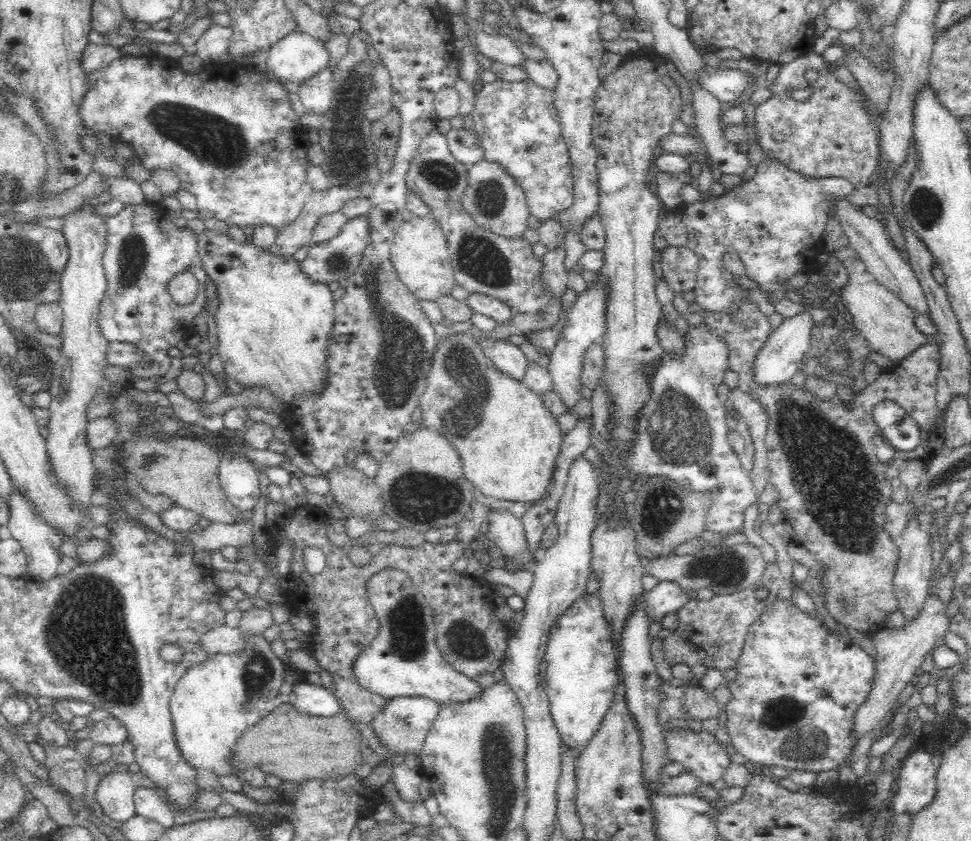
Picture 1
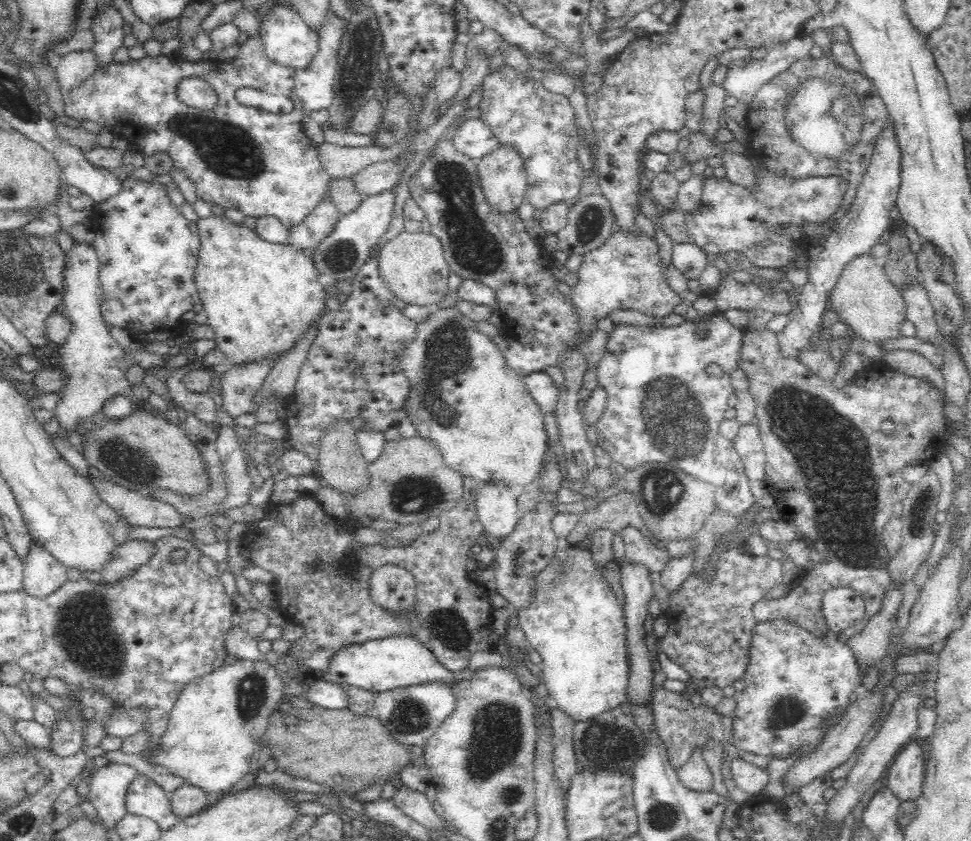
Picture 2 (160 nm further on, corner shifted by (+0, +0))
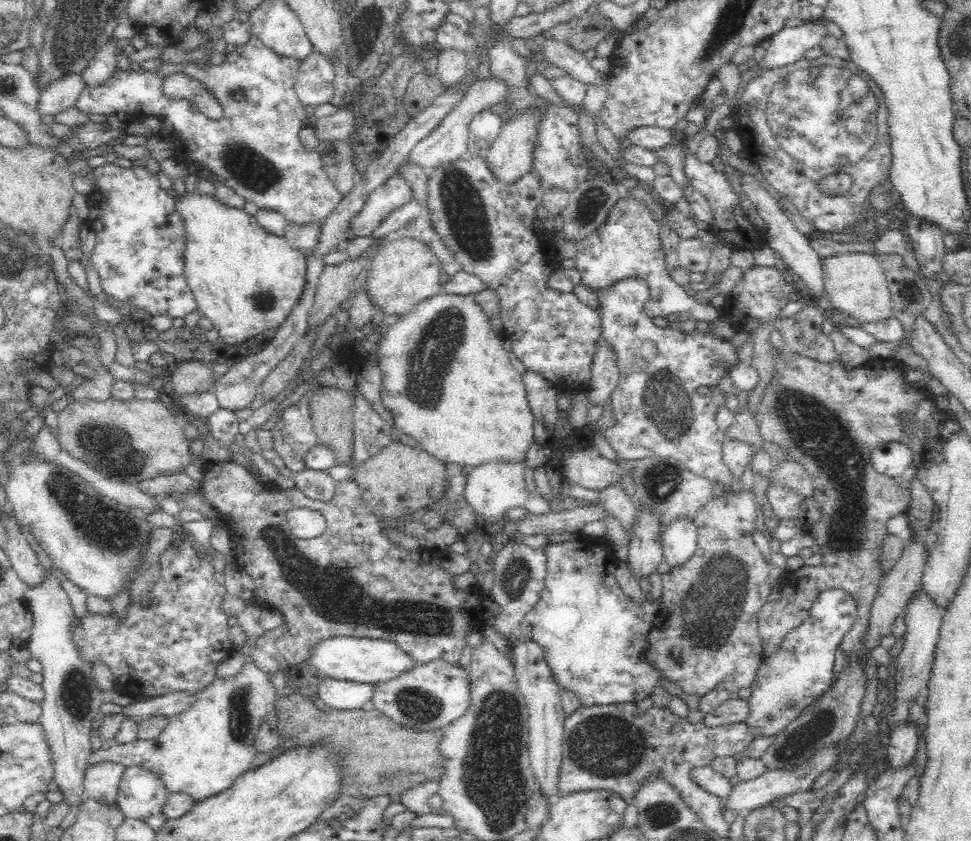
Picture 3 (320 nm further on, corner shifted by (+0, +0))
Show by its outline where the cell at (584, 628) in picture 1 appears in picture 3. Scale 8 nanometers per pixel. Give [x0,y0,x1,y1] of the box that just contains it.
[517,539,662,709]

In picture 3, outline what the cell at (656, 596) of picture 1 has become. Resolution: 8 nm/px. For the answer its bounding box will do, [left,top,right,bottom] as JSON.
[661,520,697,568]

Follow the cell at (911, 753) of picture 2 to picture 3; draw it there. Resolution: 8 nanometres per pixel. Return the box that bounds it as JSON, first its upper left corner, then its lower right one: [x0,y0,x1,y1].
[886,724,918,771]

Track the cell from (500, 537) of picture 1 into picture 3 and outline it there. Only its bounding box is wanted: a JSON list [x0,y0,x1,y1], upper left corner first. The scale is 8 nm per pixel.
[466,464,550,524]

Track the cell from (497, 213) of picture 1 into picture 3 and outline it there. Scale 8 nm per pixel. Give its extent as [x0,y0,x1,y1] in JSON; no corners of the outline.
[486,112,537,188]

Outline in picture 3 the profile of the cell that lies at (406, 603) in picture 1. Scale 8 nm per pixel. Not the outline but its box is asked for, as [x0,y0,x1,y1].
[307,636,422,686]

